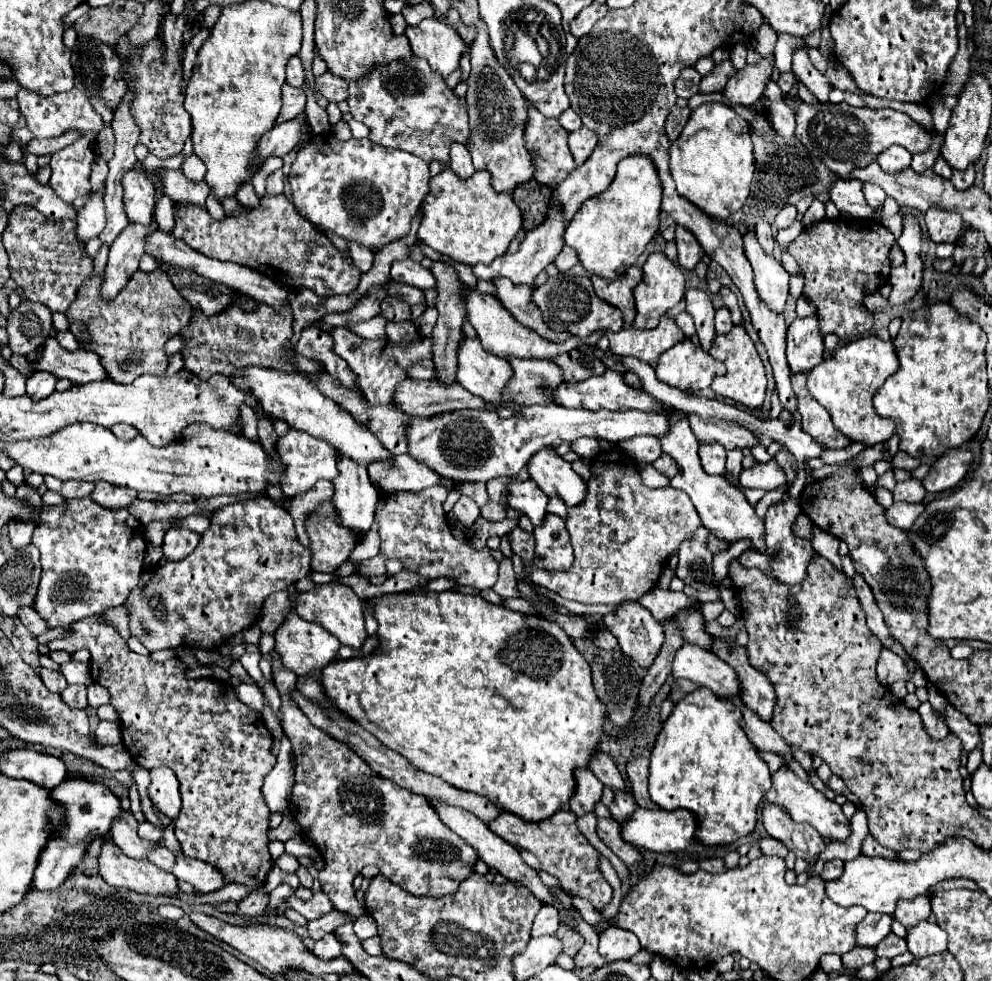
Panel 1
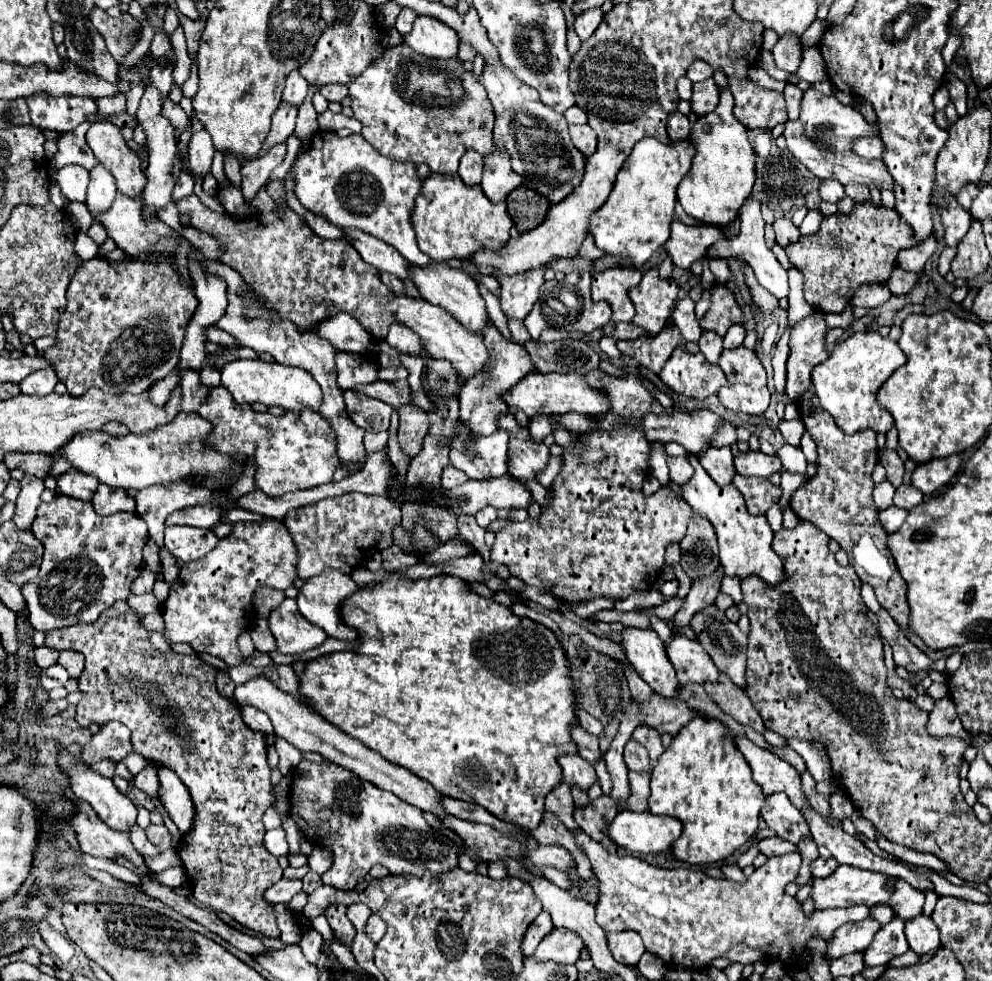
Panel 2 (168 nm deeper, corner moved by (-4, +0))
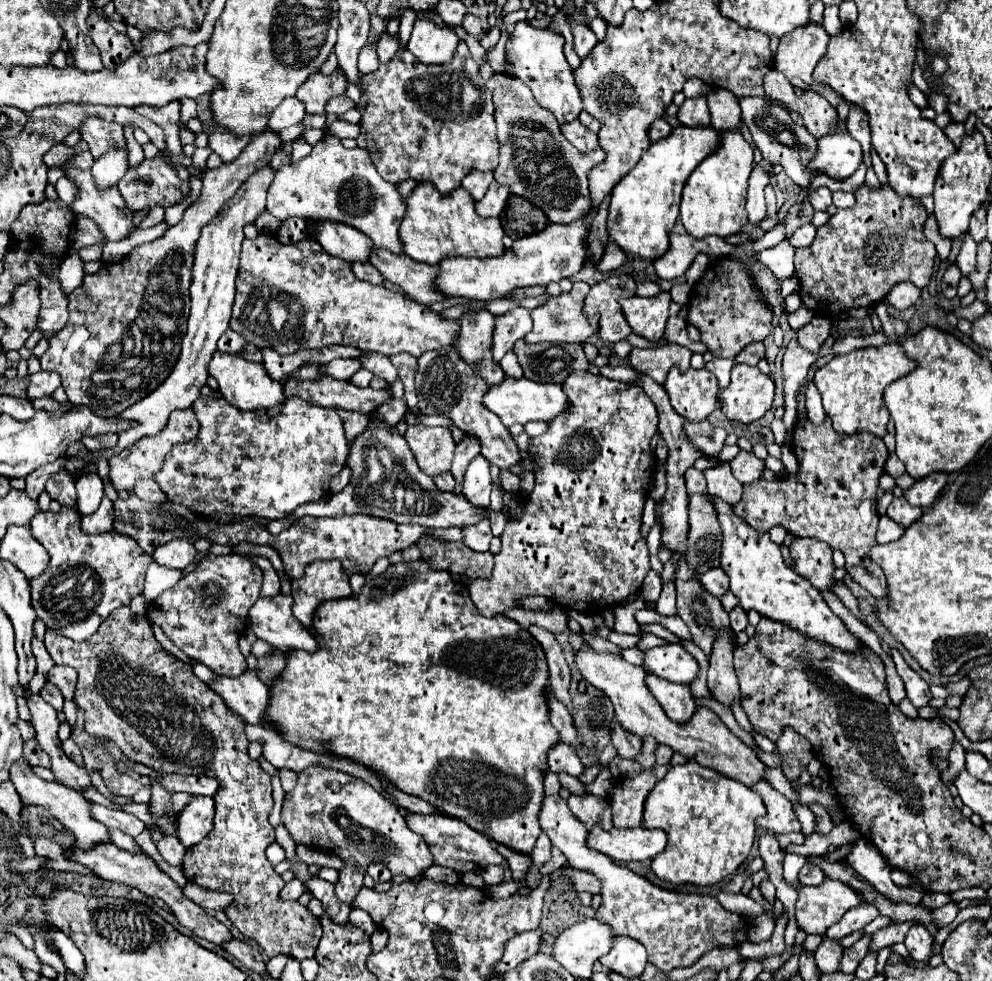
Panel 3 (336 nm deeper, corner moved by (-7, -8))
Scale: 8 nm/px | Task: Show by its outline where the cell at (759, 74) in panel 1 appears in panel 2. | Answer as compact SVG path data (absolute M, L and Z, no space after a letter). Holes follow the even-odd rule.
M782 35L780 41L776 43L776 47L772 49L772 57L778 69L796 73L798 65L800 65L800 57L802 57L802 49L800 49L800 35Z

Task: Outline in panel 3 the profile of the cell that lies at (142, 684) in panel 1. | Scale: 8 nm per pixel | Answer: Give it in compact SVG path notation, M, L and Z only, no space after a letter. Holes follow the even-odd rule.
M119 607L119 609L115 609L115 611L101 623L99 631L97 631L91 639L87 639L87 641L75 643L75 641L71 641L71 639L67 639L65 635L61 635L59 631L49 631L49 629L47 629L47 631L45 631L45 649L49 651L49 655L51 655L51 659L55 661L55 665L67 665L67 667L73 667L73 669L77 671L79 681L77 681L77 691L75 691L75 703L85 711L85 729L89 731L89 735L99 737L99 739L109 739L109 741L113 741L113 743L125 753L127 759L137 761L137 763L143 763L143 765L147 765L147 767L151 767L151 769L155 769L155 771L159 771L159 773L207 775L207 777L215 777L215 779L219 781L219 785L221 785L223 789L219 787L219 791L217 791L215 797L213 797L213 799L215 799L215 819L213 819L215 825L213 825L213 831L211 831L201 843L197 843L197 845L193 845L193 847L187 849L185 859L183 859L185 877L187 877L191 883L197 883L197 885L201 885L201 887L205 887L205 889L233 893L233 895L235 895L235 901L227 907L225 915L229 917L229 921L231 921L247 939L253 939L269 957L287 955L287 957L293 957L293 959L297 959L297 961L303 961L303 959L313 957L315 947L317 947L317 943L319 943L319 939L321 939L321 923L319 923L319 919L317 919L307 907L299 905L297 901L281 901L279 893L281 893L281 889L283 889L283 879L281 879L281 875L277 875L277 873L273 871L273 865L271 865L271 863L267 861L267 857L265 857L265 849L275 841L275 831L273 831L271 823L267 821L267 815L271 813L271 807L273 807L271 781L269 781L269 775L259 767L259 763L253 761L253 759L249 757L249 753L247 753L249 743L247 743L245 731L243 731L243 729L245 729L245 721L243 721L239 715L235 715L235 711L231 711L231 709L225 705L225 701L221 701L219 695L215 695L215 691L211 691L209 685L205 685L201 679L195 677L195 673L193 673L193 669L191 669L189 663L183 663L183 661L175 659L171 653L167 653L167 651L157 643L157 639L153 637L151 623L147 621L147 617L133 615L129 607Z

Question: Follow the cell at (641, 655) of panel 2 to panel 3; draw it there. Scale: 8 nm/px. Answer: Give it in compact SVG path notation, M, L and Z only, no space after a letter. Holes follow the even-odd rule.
M647 675L647 687L653 691L653 697L659 701L665 715L673 723L679 723L679 725L687 723L687 719L691 719L691 715L697 709L695 699L689 691L689 685L667 683L665 679Z

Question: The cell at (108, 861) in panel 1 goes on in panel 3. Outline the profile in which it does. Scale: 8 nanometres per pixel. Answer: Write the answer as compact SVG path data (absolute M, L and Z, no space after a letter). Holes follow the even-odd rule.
M17 759L13 765L11 765L11 783L15 785L19 797L21 797L21 803L23 807L29 807L29 805L41 805L45 807L53 817L57 817L67 829L73 831L75 835L75 843L83 849L91 847L93 843L101 843L101 841L109 841L109 833L107 833L107 827L103 827L101 823L95 823L95 819L91 819L91 811L89 811L89 801L79 795L79 791L73 791L61 783L49 783L49 781L43 781L41 777L37 777L33 773L33 769L29 767L27 759Z

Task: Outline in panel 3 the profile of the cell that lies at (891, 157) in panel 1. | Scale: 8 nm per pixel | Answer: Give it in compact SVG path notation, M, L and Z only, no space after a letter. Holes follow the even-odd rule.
M829 133L817 139L817 153L807 163L807 173L823 173L843 181L857 171L861 161L861 145L849 133Z

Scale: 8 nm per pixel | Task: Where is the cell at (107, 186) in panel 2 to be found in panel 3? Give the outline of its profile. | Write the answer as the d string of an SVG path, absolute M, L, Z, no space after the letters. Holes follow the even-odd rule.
M113 147L111 151L107 151L99 159L95 159L91 171L93 171L93 177L99 187L113 187L125 175L127 167L129 167L127 149Z

